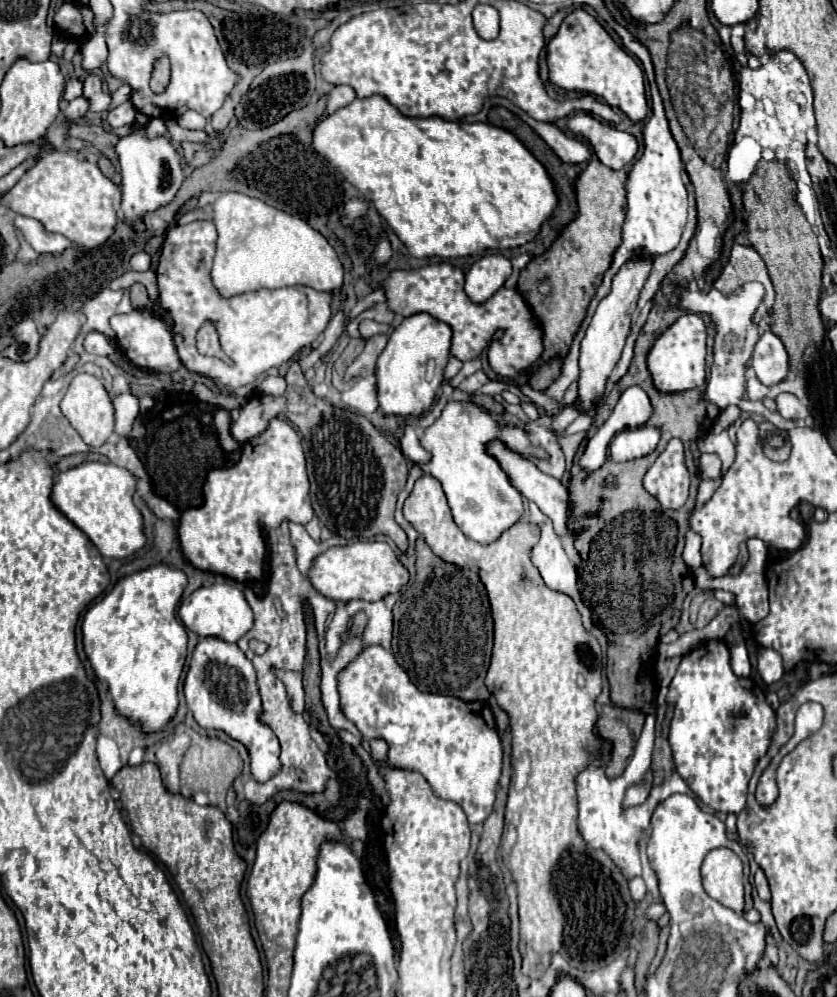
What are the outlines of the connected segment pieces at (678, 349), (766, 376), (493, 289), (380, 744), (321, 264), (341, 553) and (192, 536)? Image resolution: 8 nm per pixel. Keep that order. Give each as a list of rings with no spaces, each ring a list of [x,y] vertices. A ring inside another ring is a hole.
[[[698,314],[680,316],[654,344],[648,354],[648,370],[660,392],[686,392],[706,382],[707,328]]]
[[[770,330],[764,332],[752,352],[752,368],[766,386],[778,384],[788,376],[788,354],[782,340]]]
[[[502,254],[482,256],[468,270],[464,290],[474,304],[484,304],[504,286],[510,274],[512,274],[512,264]]]
[[[370,740],[370,748],[372,748],[372,758],[374,760],[384,760],[386,762],[388,744],[384,740]]]
[[[224,192],[214,202],[214,226],[218,230],[218,244],[216,244],[210,278],[222,298],[232,298],[232,296],[254,292],[260,288],[274,290],[274,288],[286,288],[286,286],[310,286],[314,290],[330,292],[330,294],[336,294],[336,290],[342,290],[344,270],[336,250],[318,230],[314,230],[302,218],[290,216],[252,196],[246,196],[240,192]]]
[[[352,542],[346,546],[328,548],[324,554],[316,556],[308,570],[310,584],[330,600],[380,600],[392,592],[408,586],[408,570],[398,562],[396,554],[386,542]]]
[[[274,418],[266,432],[248,440],[242,446],[242,456],[232,468],[210,470],[210,476],[206,478],[204,504],[198,508],[186,510],[178,524],[178,538],[180,538],[184,556],[190,560],[194,568],[204,572],[224,574],[240,583],[260,580],[267,566],[263,564],[269,562],[264,560],[269,549],[267,530],[278,527],[284,520],[296,522],[296,524],[308,524],[312,520],[314,510],[310,506],[308,490],[310,490],[310,484],[306,476],[306,462],[304,462],[300,436],[286,420]]]

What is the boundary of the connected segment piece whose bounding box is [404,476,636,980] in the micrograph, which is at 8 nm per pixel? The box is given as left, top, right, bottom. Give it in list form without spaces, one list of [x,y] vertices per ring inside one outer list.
[[[422,476],[414,484],[410,498],[404,502],[404,518],[426,540],[436,556],[460,568],[476,570],[490,598],[494,650],[486,674],[486,688],[508,714],[512,730],[512,782],[500,854],[518,886],[522,972],[534,980],[542,978],[550,966],[552,954],[562,954],[574,968],[598,970],[628,948],[636,912],[636,904],[628,892],[628,880],[622,876],[620,868],[616,868],[606,852],[588,850],[576,826],[576,776],[588,766],[606,766],[610,760],[610,742],[594,736],[592,732],[598,718],[594,704],[602,690],[600,644],[584,630],[572,598],[546,588],[539,571],[530,562],[530,550],[540,536],[540,528],[536,524],[516,522],[492,546],[480,546],[454,526],[444,490],[432,476]]]

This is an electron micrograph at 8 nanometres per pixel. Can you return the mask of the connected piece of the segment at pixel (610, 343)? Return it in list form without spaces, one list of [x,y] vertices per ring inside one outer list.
[[[632,258],[630,262],[626,262],[612,282],[612,292],[600,302],[600,306],[586,330],[586,336],[580,346],[580,378],[578,378],[578,398],[582,402],[582,410],[592,410],[596,406],[596,402],[600,402],[604,396],[606,380],[608,380],[612,368],[616,366],[620,352],[624,348],[626,336],[630,332],[630,316],[636,308],[640,288],[644,286],[644,282],[648,278],[650,268],[652,268],[652,262],[644,260],[644,258]]]

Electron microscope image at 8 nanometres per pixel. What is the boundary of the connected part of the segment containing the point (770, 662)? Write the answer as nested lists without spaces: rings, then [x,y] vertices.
[[[762,648],[758,652],[758,674],[762,676],[762,680],[766,684],[778,682],[784,676],[784,668],[782,668],[782,656],[776,650],[770,648]]]

